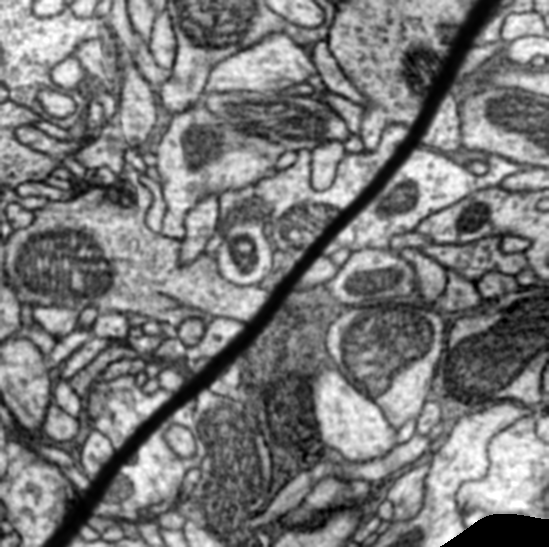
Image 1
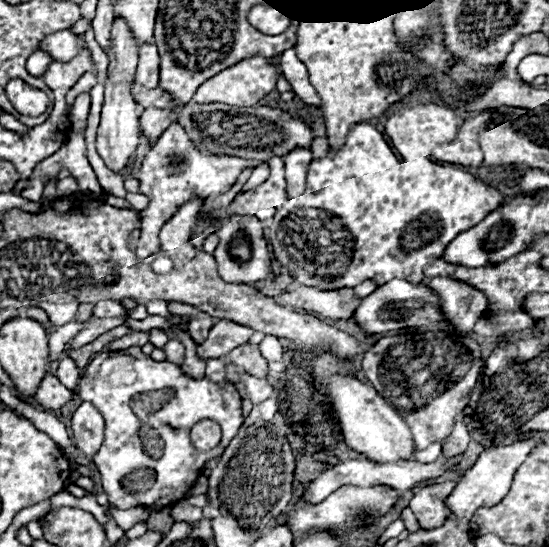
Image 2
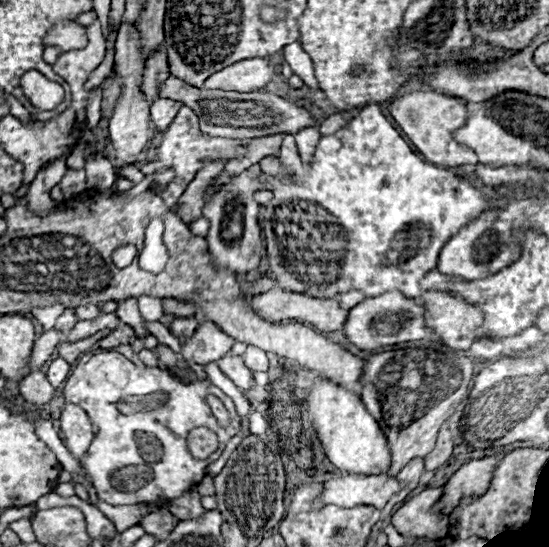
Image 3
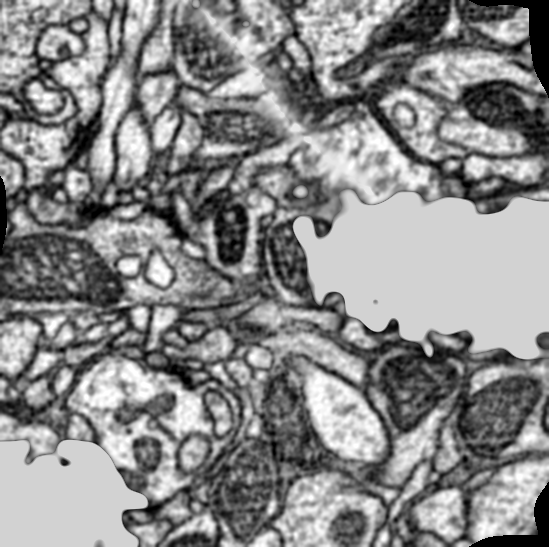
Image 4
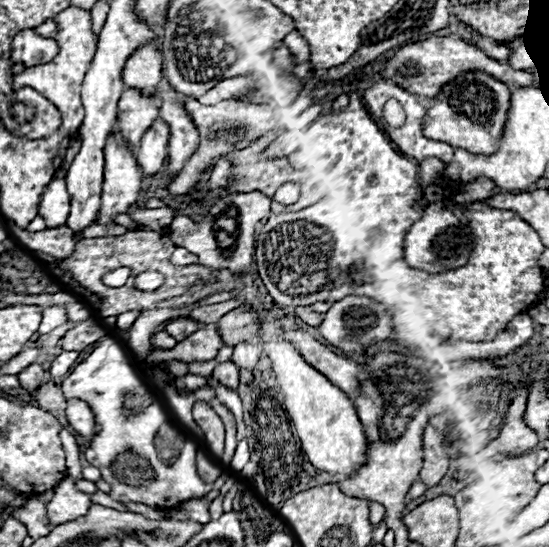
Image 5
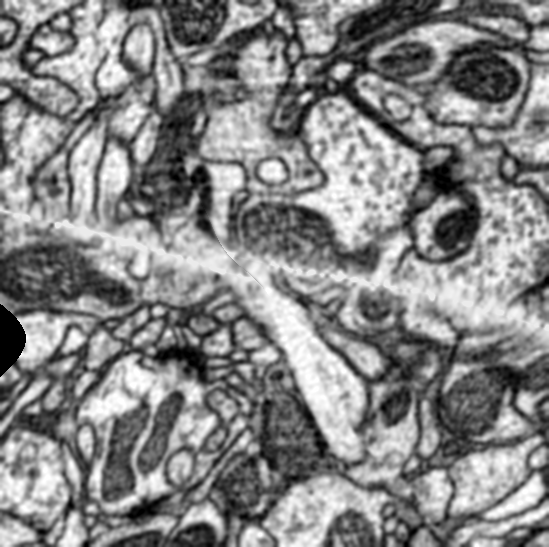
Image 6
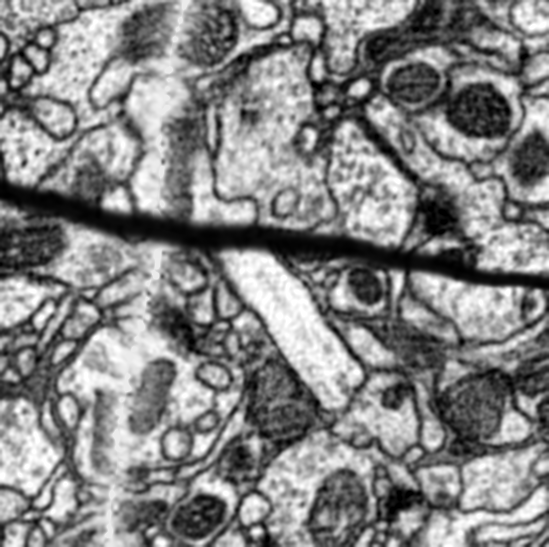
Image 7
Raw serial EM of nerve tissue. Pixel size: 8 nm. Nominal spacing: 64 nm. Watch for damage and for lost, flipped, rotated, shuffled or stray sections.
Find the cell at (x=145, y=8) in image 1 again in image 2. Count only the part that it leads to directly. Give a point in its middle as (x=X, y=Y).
(x=118, y=135)

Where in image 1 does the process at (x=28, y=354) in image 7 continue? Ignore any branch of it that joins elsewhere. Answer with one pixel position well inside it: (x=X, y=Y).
(x=59, y=425)

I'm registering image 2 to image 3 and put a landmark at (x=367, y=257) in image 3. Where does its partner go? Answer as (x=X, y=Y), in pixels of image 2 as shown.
(x=372, y=253)

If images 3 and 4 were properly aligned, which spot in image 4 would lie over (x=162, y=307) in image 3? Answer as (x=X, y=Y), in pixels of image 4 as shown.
(x=171, y=316)

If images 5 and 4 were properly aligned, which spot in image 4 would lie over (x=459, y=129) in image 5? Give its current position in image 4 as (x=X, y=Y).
(x=475, y=129)

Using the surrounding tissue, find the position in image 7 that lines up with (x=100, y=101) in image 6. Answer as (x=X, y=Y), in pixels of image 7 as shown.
(x=96, y=124)

